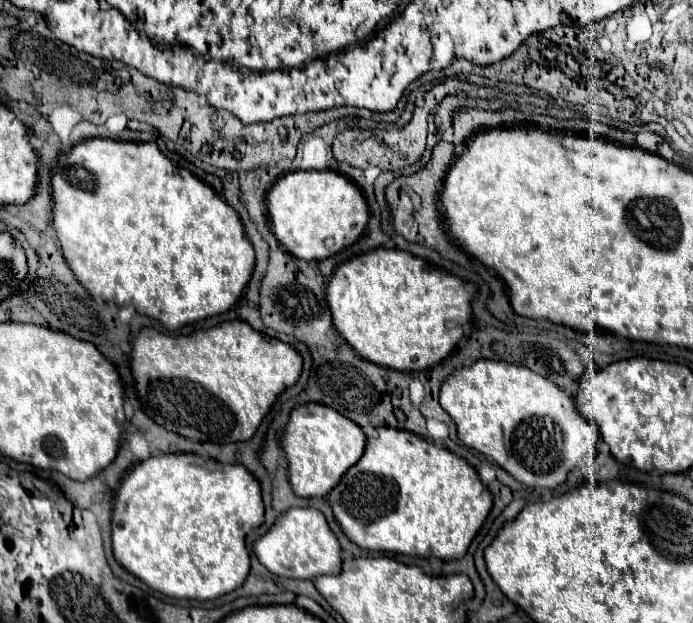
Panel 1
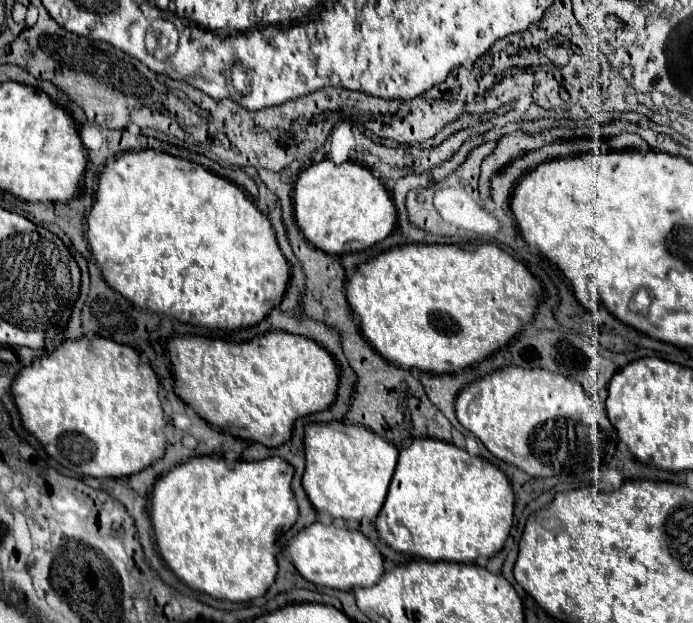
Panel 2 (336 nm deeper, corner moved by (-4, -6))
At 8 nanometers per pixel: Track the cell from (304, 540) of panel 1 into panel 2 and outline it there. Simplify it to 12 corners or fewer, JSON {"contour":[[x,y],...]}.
{"contour":[[311,524],[285,554],[305,580],[335,590],[385,572],[365,534]]}

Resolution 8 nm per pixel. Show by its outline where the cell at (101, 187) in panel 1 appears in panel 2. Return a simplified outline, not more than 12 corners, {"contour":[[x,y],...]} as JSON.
{"contour":[[107,160],[87,242],[145,310],[239,330],[291,278],[241,186]]}

